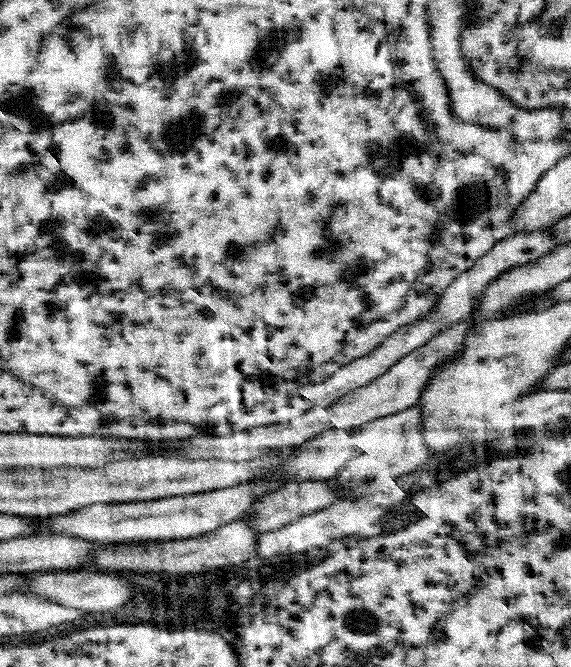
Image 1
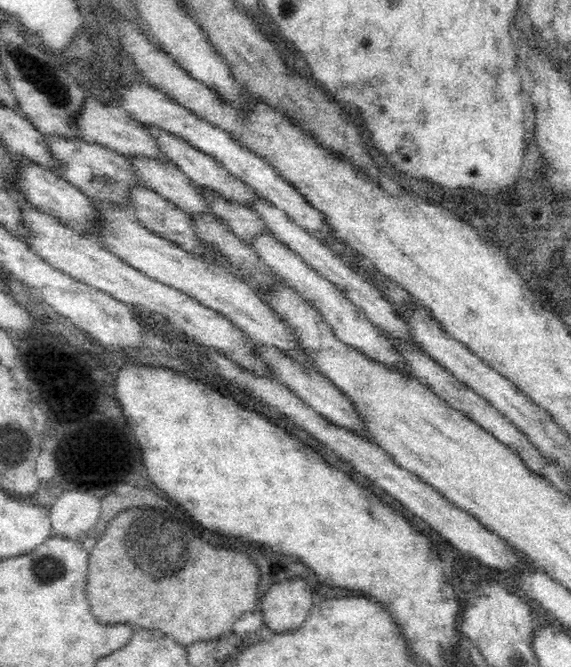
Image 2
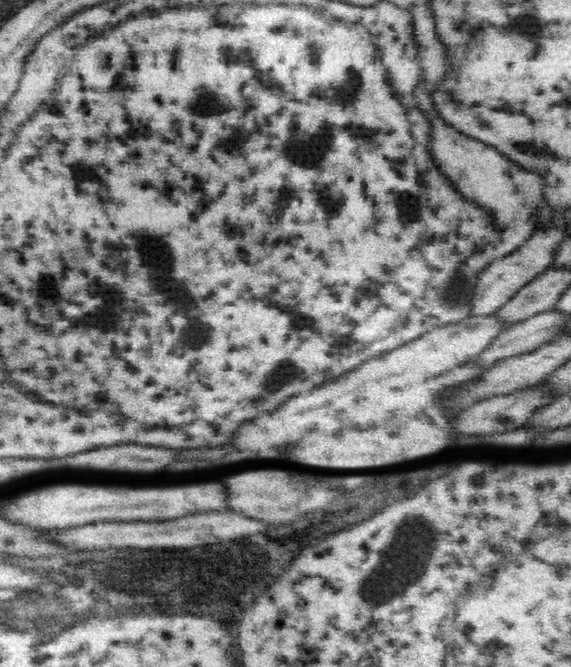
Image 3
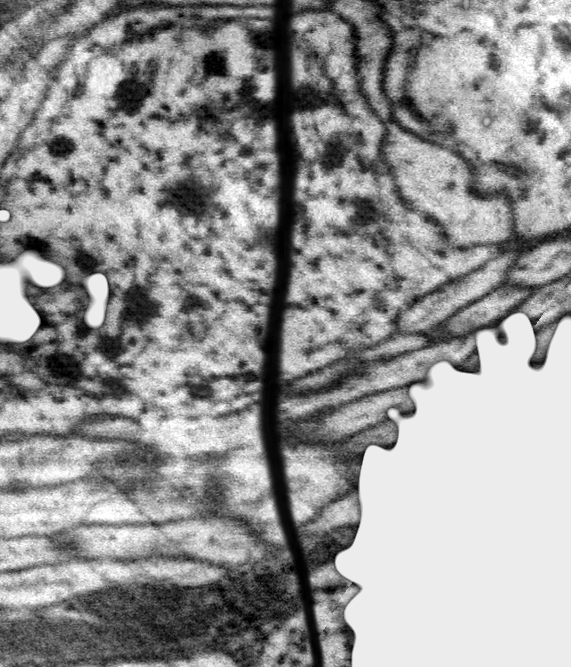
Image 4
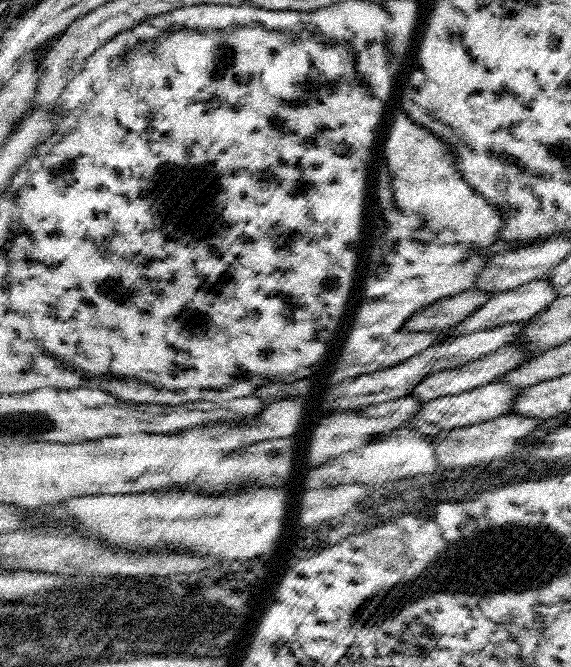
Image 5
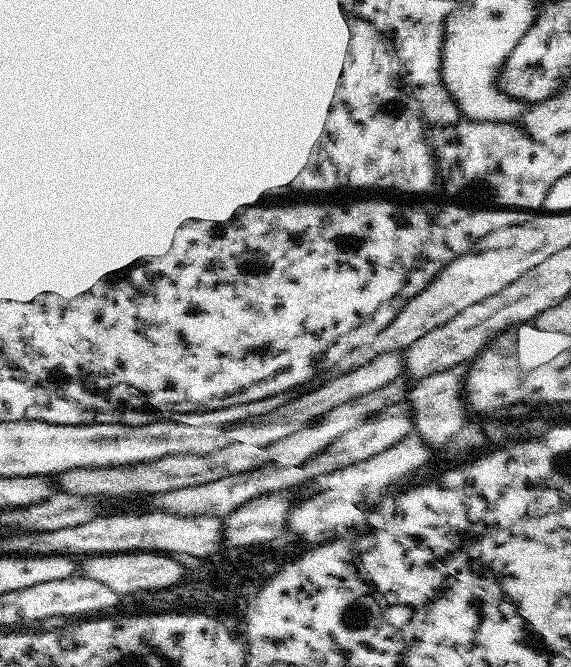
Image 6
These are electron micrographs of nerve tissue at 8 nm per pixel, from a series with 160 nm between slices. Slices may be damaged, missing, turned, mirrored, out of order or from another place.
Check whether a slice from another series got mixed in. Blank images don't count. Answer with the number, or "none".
2

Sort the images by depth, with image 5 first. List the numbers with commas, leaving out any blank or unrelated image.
5, 4, 3, 1, 6

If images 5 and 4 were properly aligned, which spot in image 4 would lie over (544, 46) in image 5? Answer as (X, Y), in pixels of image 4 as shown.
(547, 65)

